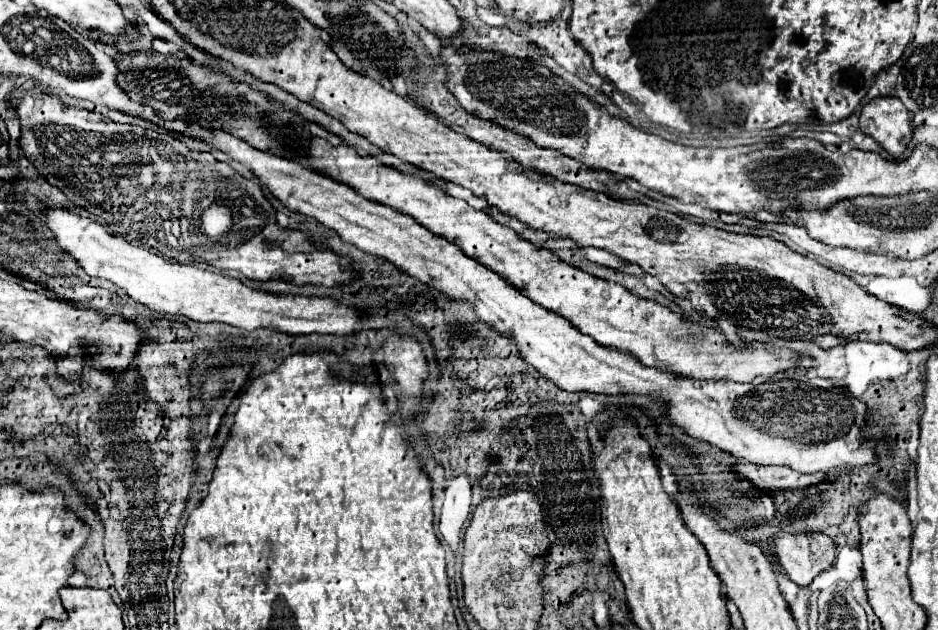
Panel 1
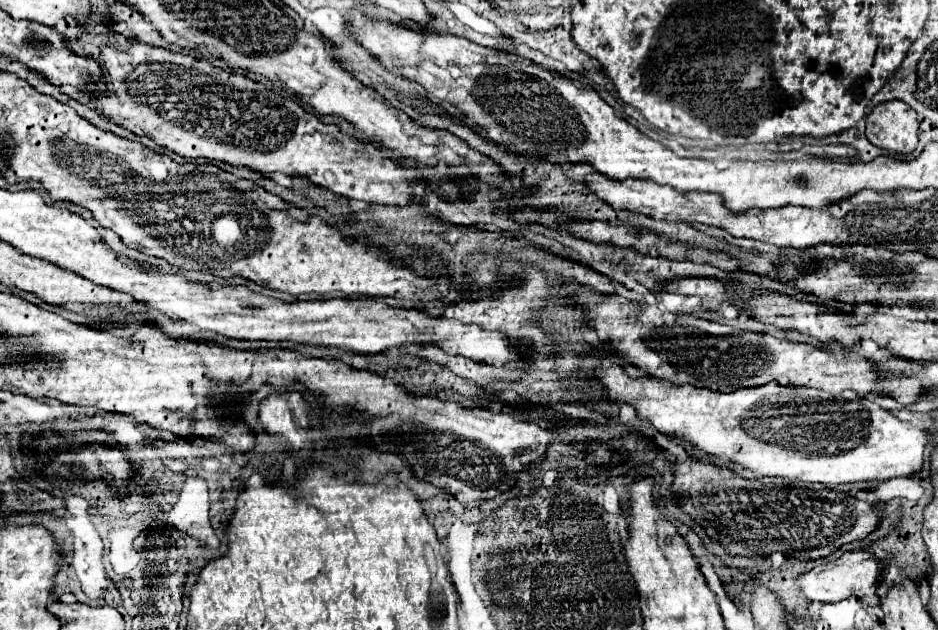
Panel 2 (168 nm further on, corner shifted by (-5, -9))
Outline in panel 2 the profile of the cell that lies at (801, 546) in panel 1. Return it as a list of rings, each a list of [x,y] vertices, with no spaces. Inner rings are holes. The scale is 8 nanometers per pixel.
[[[848,551],[838,561],[818,565],[812,571],[802,573],[796,579],[796,585],[804,591],[804,595],[810,601],[838,603],[838,601],[844,601],[848,597],[856,597],[864,605],[876,607],[876,605],[880,605],[880,599],[878,599],[878,593],[876,593],[880,579],[882,579],[882,567],[880,567],[880,561],[872,553],[868,553],[868,551]]]

